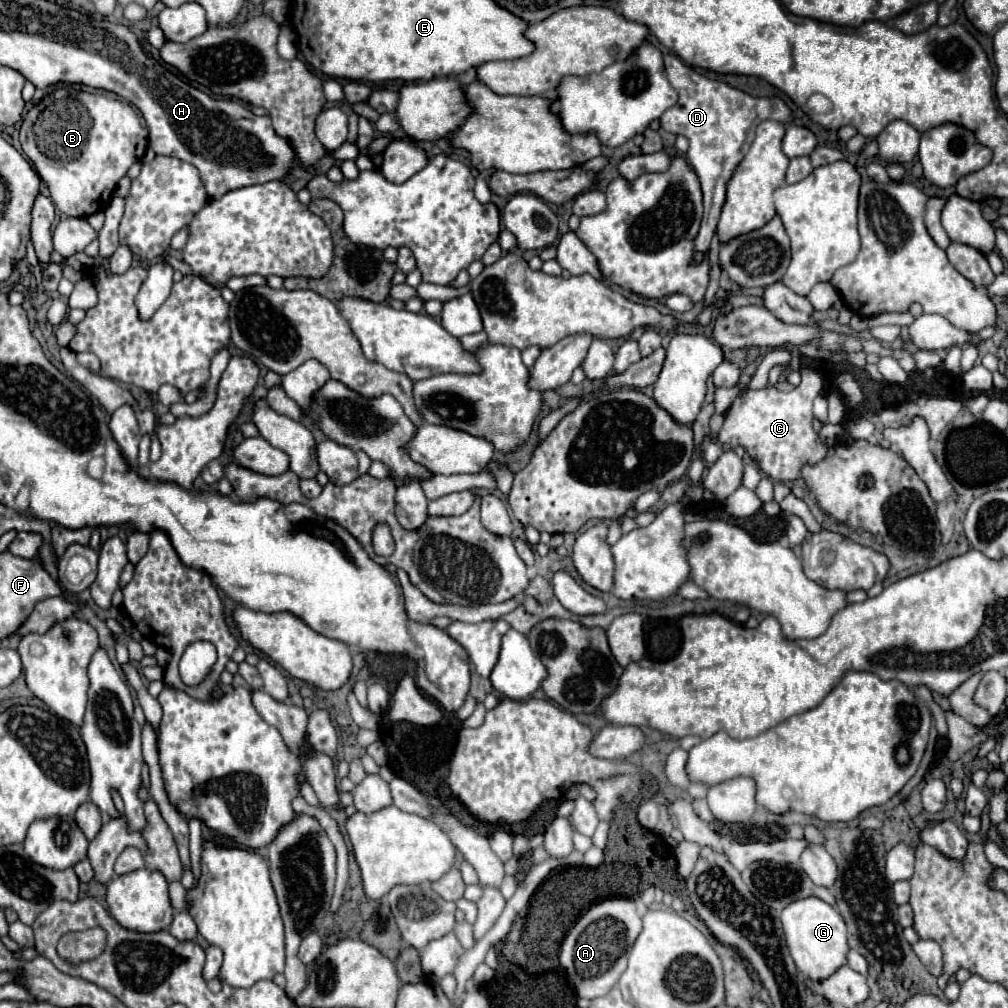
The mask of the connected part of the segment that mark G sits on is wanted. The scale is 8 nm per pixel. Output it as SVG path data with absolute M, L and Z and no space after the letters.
M809 897L809 899L797 899L789 903L789 907L781 911L781 923L795 965L809 979L821 981L833 975L841 965L845 965L845 957L849 951L847 925L841 919L841 915L835 911L835 907L831 907L823 899Z

